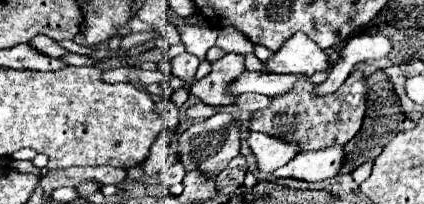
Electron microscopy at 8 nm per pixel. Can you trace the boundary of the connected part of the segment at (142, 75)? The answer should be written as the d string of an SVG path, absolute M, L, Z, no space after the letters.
M122 66L116 70L106 70L104 80L106 82L132 82L132 84L144 88L154 82L164 82L166 76L160 74L158 70L150 72L150 70L142 70L140 66Z

